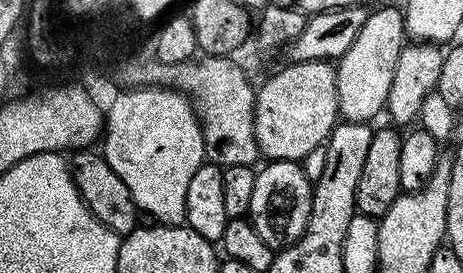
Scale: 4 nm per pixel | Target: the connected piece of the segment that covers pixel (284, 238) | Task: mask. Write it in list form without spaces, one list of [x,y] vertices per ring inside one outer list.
[[[294,160],[264,163],[256,171],[255,177],[257,182],[253,185],[253,202],[249,213],[252,226],[273,249],[282,250],[296,244],[303,237],[303,231],[307,229],[309,222],[312,181],[307,179],[302,167]]]

